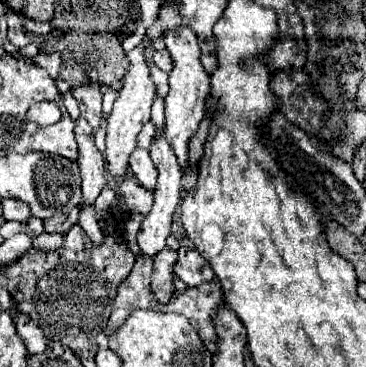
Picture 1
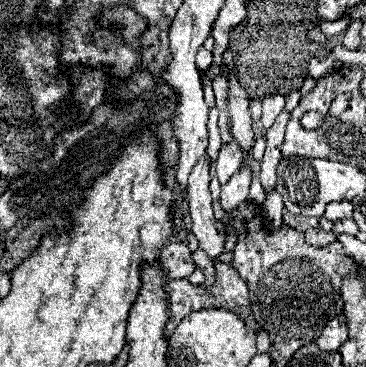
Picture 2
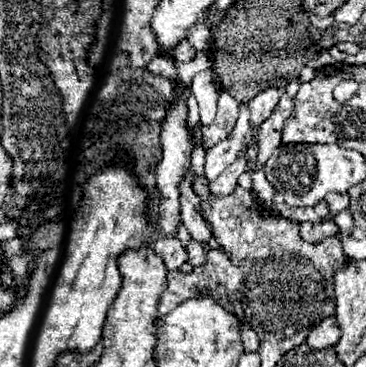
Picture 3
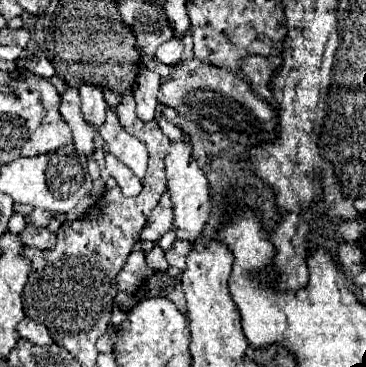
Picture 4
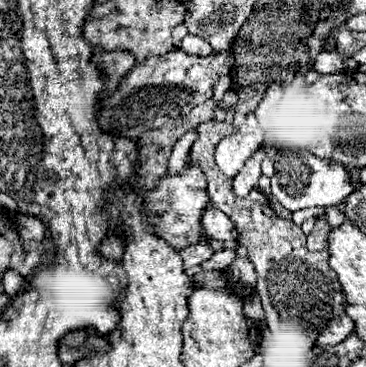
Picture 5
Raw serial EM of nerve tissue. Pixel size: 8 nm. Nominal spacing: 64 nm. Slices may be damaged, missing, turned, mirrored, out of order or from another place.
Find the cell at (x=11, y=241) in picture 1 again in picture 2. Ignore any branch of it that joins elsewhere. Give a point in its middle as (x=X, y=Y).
(x=365, y=253)

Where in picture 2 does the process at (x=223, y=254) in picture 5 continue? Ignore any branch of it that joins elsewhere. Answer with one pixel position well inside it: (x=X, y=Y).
(x=205, y=263)

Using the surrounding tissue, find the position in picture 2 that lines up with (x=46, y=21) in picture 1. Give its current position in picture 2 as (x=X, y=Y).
(x=324, y=22)

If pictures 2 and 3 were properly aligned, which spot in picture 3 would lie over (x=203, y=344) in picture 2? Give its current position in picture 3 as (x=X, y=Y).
(x=188, y=339)

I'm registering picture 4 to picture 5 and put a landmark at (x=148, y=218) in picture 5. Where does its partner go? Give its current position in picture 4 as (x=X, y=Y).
(x=209, y=215)

